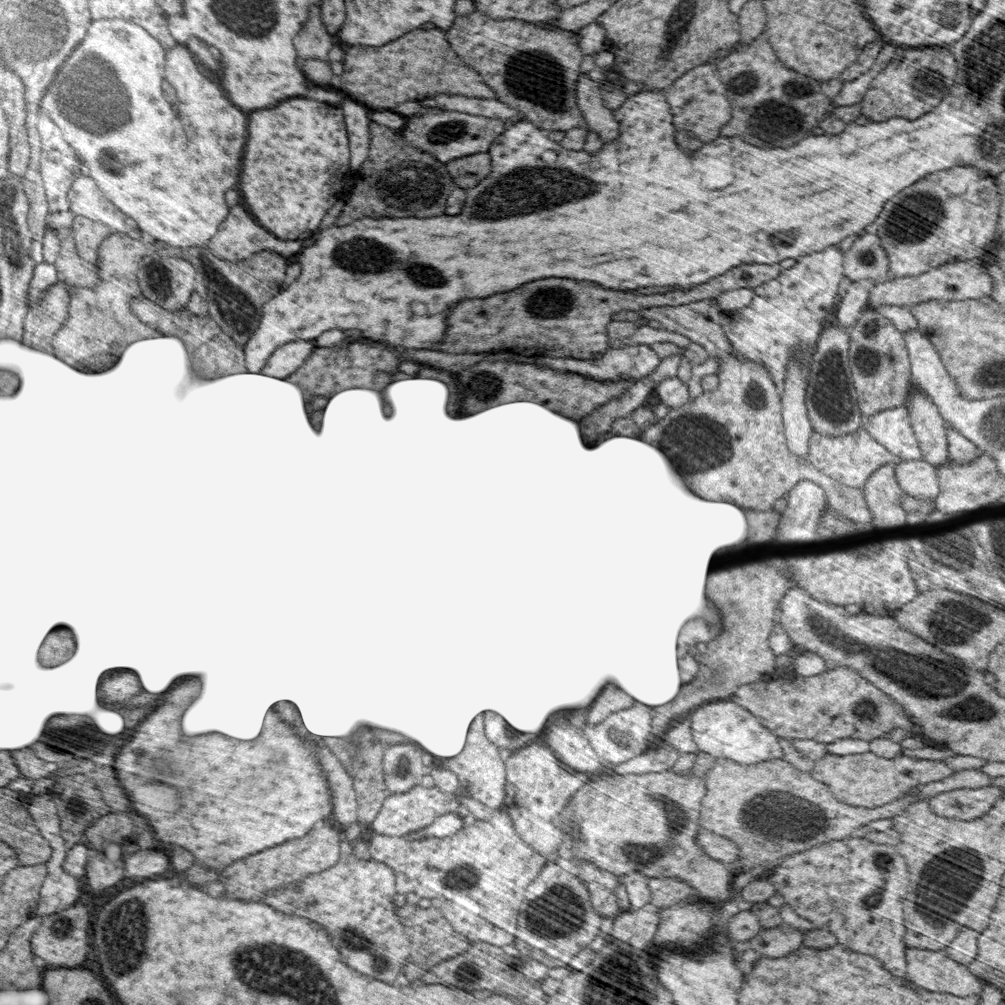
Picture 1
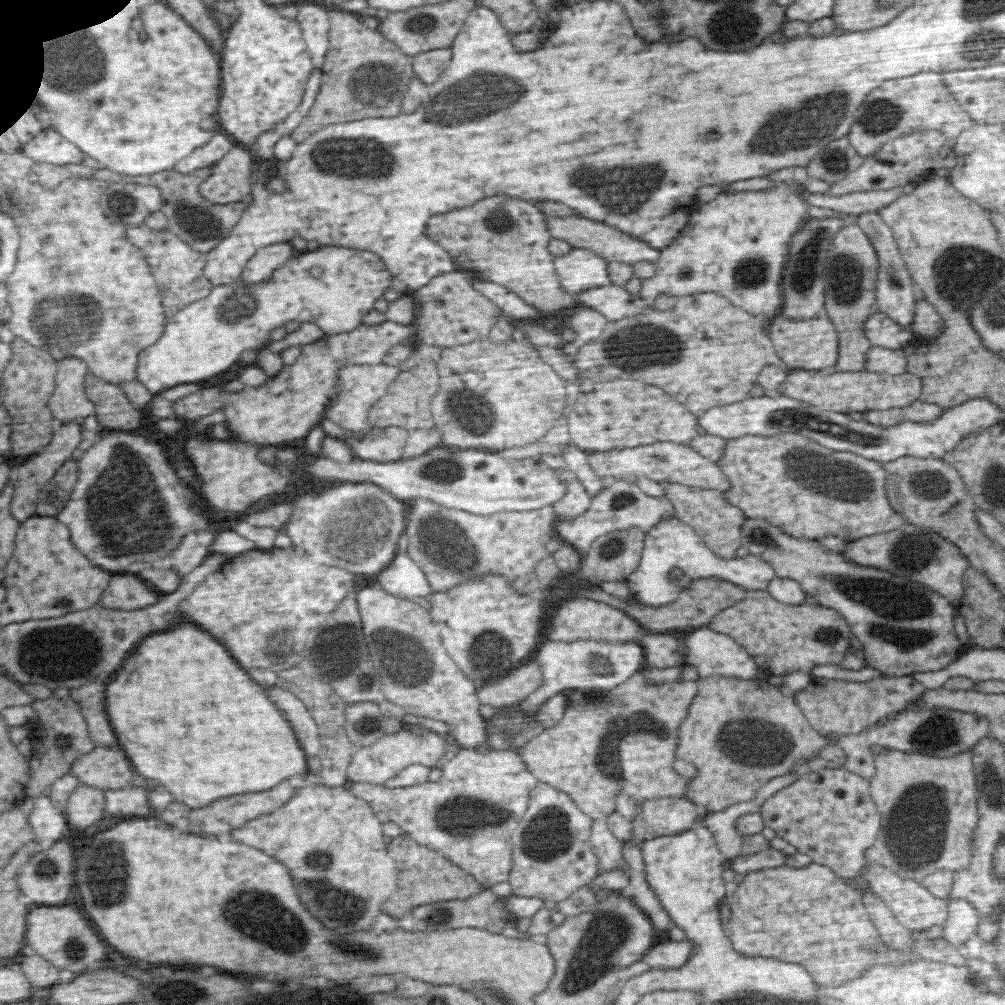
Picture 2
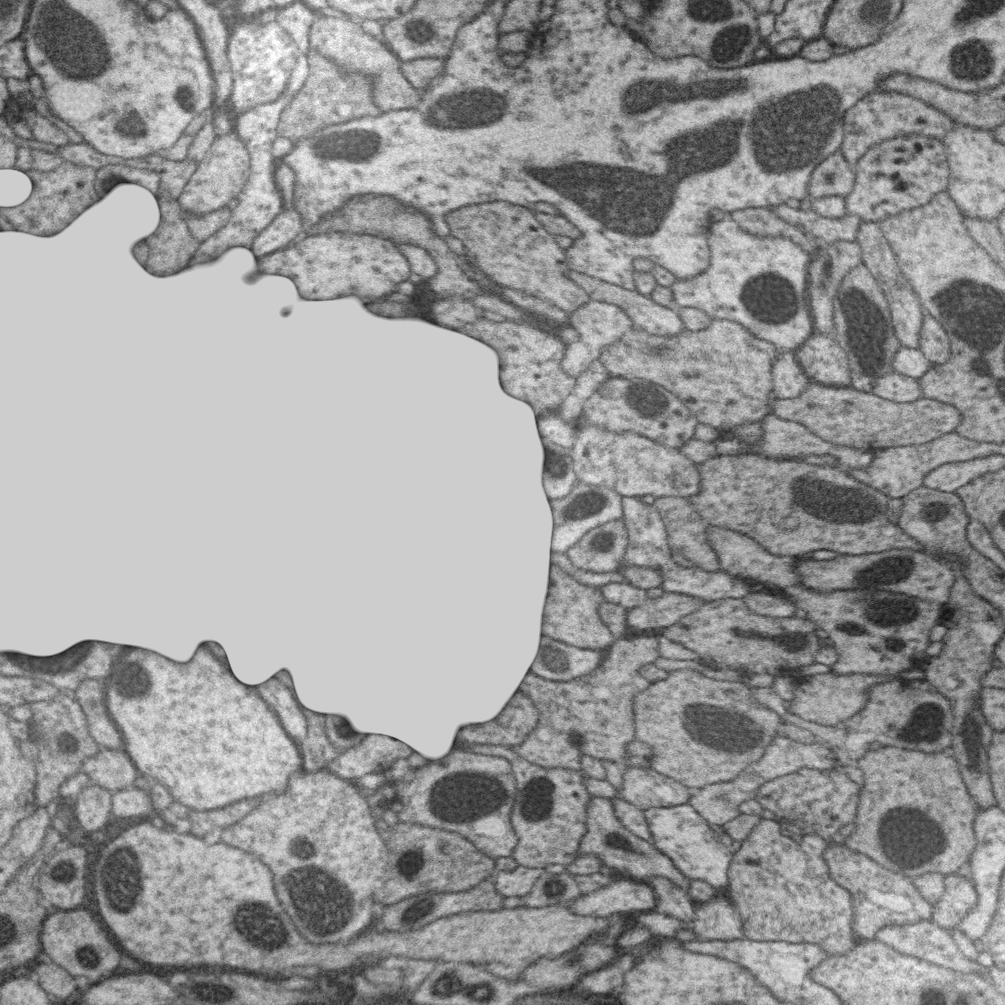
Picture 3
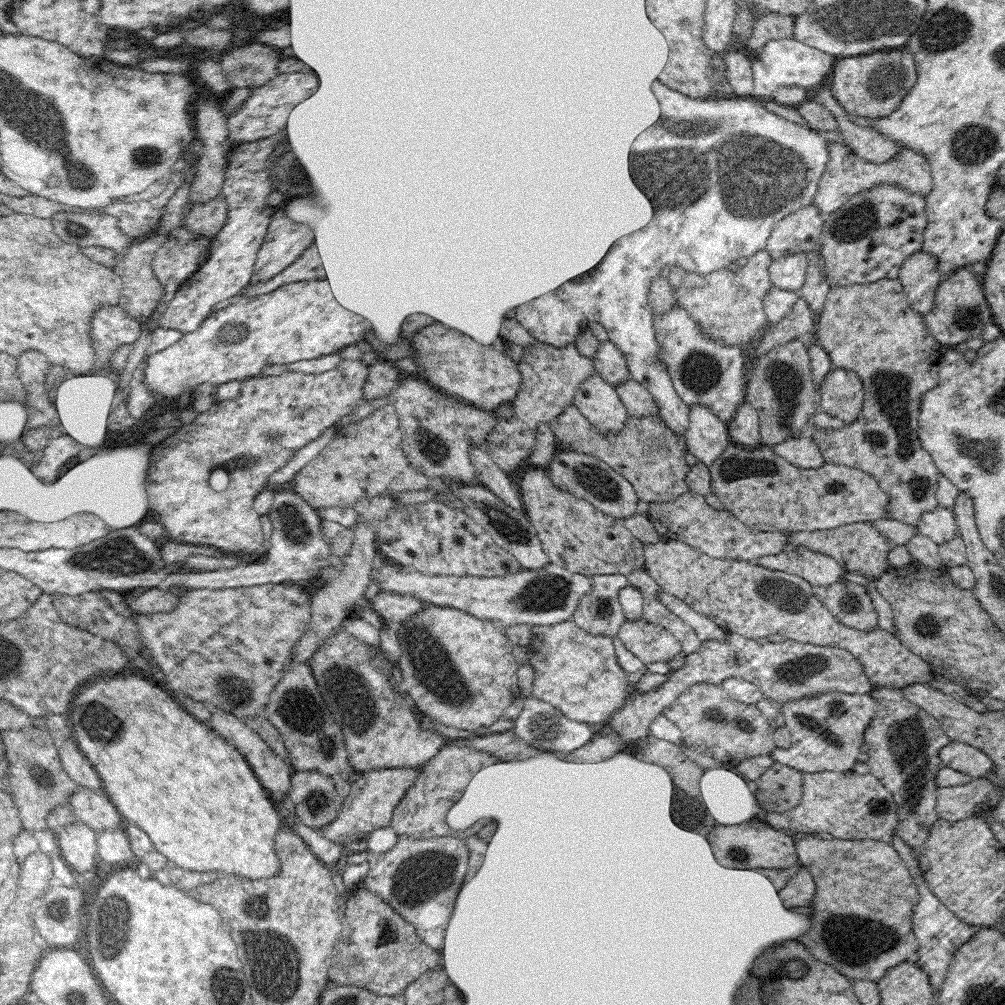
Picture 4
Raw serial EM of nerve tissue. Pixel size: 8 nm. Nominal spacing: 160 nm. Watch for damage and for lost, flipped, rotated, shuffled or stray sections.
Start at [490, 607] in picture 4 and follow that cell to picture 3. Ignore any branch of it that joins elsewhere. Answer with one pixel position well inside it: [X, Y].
[561, 525]

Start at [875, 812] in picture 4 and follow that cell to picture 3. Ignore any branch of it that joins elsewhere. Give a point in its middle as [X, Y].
[906, 714]

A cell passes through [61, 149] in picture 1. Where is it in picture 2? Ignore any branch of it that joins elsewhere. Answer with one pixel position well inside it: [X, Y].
[27, 125]

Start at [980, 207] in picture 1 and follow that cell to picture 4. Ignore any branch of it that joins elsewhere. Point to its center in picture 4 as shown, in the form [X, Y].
[847, 174]

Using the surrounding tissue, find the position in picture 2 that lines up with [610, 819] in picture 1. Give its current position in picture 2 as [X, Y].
[605, 749]

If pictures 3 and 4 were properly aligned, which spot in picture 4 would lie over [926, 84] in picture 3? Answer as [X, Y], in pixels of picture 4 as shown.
[923, 164]

